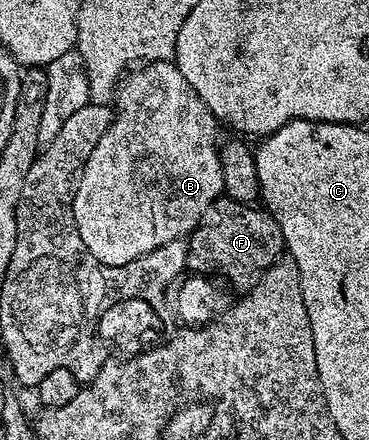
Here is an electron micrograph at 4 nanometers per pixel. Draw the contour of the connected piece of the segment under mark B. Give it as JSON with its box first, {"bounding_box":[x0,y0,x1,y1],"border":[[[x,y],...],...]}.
{"bounding_box":[72,60,224,266],"border":[[[153,60],[129,71],[121,79],[114,93],[112,124],[106,130],[106,134],[102,134],[102,138],[98,138],[98,142],[82,170],[82,178],[78,182],[72,199],[74,222],[78,226],[78,234],[82,234],[82,242],[86,246],[86,250],[90,250],[90,254],[94,254],[94,258],[98,258],[98,262],[102,262],[106,266],[126,266],[130,262],[158,250],[159,247],[166,246],[168,242],[187,237],[193,230],[200,227],[202,221],[209,215],[210,209],[217,200],[221,199],[224,191],[220,144],[218,143],[221,139],[220,131],[222,128],[216,115],[208,109],[206,102],[202,102],[202,98],[198,98],[198,94],[194,94],[194,86],[190,86],[190,82],[186,82],[186,78],[182,78],[182,74],[172,60]]]}

